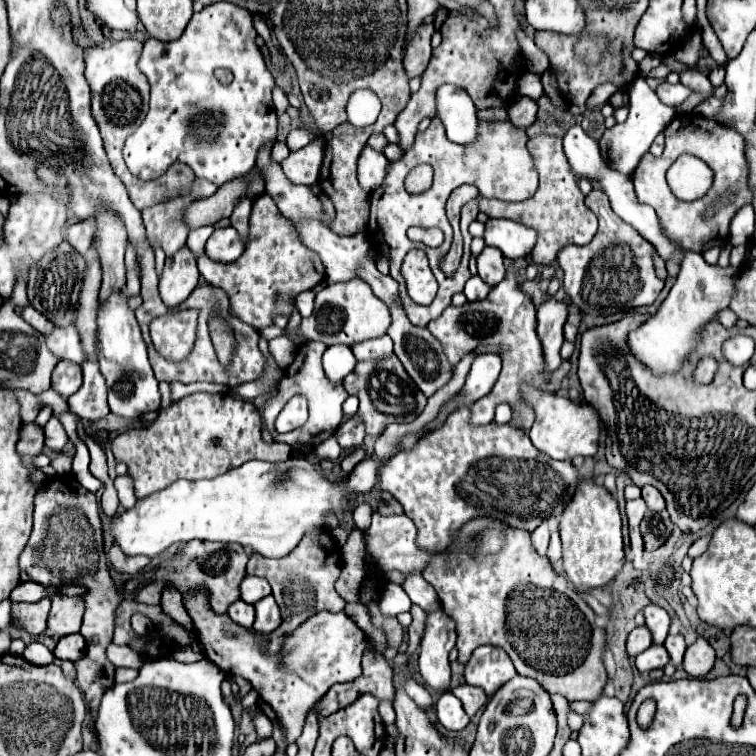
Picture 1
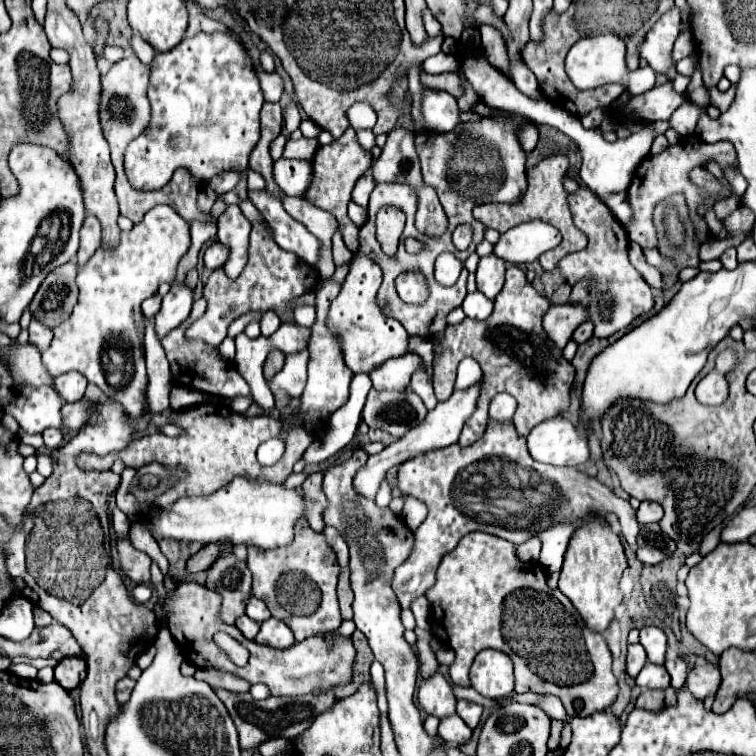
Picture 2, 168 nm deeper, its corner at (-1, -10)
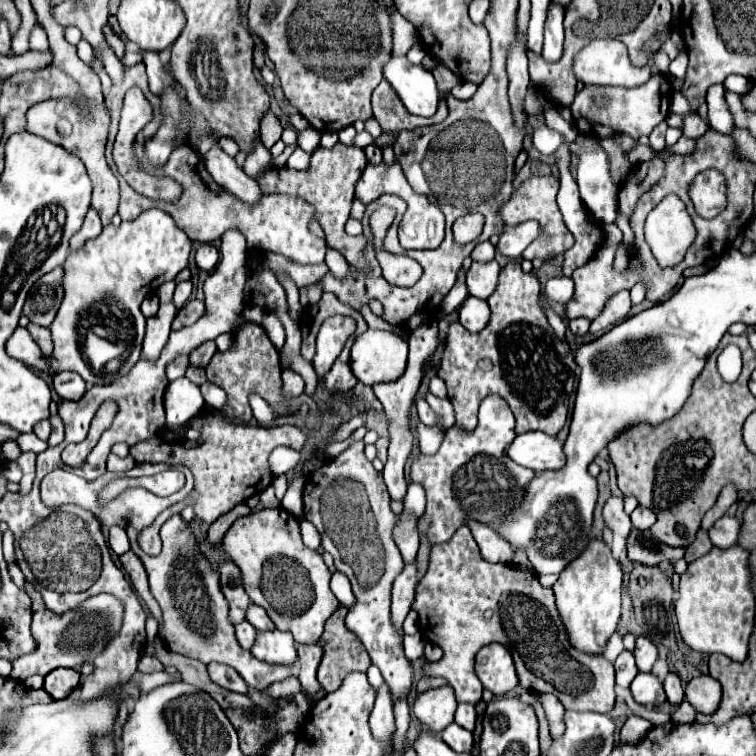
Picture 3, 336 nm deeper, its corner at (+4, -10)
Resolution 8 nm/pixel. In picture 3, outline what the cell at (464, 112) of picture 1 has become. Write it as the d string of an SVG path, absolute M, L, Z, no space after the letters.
M392 55L382 65L382 73L412 115L432 117L436 113L440 93L428 69L424 69L422 65L410 63L406 55L402 57Z

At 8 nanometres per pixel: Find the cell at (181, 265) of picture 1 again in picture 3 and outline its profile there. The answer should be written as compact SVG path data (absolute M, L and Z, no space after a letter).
M166 303L160 305L160 311L148 319L146 323L146 337L144 337L144 347L142 347L142 355L148 361L156 361L160 357L160 351L164 349L168 335L170 335L170 325L172 319L176 317L176 307L174 303Z

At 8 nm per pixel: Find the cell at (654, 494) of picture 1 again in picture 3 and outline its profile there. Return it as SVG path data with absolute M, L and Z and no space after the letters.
M636 507L630 517L632 517L632 525L640 531L646 531L656 523L656 515L646 507Z

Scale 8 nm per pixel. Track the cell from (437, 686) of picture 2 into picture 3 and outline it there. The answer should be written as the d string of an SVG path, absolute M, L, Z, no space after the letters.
M438 687L424 691L414 701L414 715L426 725L432 733L440 735L450 723L454 723L456 697L452 687Z

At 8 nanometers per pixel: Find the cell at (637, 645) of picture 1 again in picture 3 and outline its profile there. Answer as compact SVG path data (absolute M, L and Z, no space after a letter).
M622 651L618 655L614 667L616 667L616 685L620 685L620 687L628 687L638 673L636 663L634 663L634 655L630 651Z

